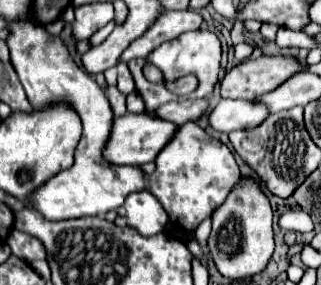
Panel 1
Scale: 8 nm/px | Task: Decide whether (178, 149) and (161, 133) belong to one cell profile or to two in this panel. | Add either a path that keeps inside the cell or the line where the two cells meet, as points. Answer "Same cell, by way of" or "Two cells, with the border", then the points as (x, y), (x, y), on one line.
Two cells, with the border (154, 162), (160, 151), (171, 142), (178, 127)

